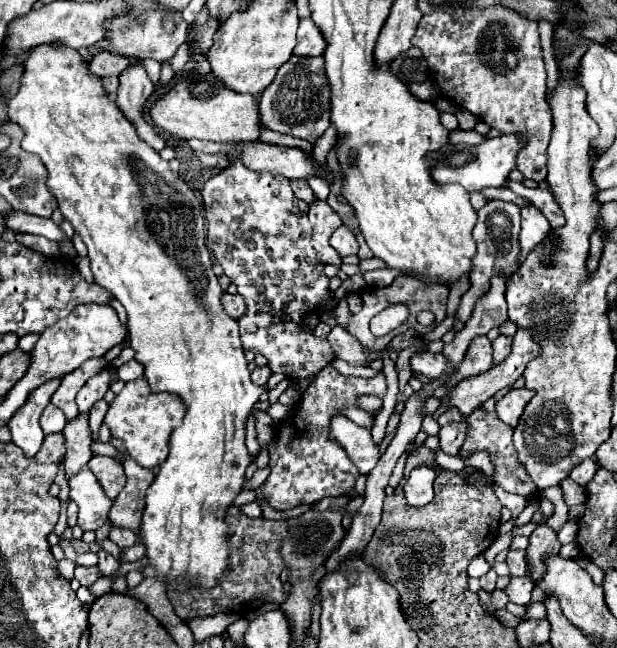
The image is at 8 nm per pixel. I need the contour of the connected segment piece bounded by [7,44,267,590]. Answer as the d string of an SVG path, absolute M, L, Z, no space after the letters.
M41 44L41 46L35 46L35 48L29 50L29 56L25 58L23 68L25 68L25 72L21 76L19 92L9 100L9 112L7 112L7 118L17 122L25 130L25 136L21 140L21 148L27 150L27 152L37 154L41 158L41 162L45 164L47 172L49 172L47 188L55 196L63 218L71 222L75 232L85 242L85 246L89 250L89 260L91 260L91 270L93 270L95 282L99 286L103 286L105 290L109 290L125 306L129 346L137 352L135 360L139 360L145 366L145 376L149 380L149 386L153 388L153 392L171 392L171 394L181 396L181 400L189 408L183 424L173 430L173 436L171 436L171 442L169 442L169 456L159 466L159 470L155 474L155 480L151 482L151 486L147 490L147 498L145 498L147 506L145 506L143 524L141 524L141 542L147 546L147 556L151 560L151 566L155 566L157 572L161 576L165 576L167 584L185 580L185 582L193 582L193 584L201 586L201 590L215 588L221 582L221 576L223 576L223 572L227 568L227 562L229 562L227 540L229 540L231 528L225 524L225 510L233 504L235 496L241 492L241 486L245 482L245 470L251 464L251 456L245 448L245 420L251 414L253 404L267 390L267 386L255 386L251 382L249 370L247 370L247 360L245 360L241 338L239 338L239 326L221 308L219 298L221 298L223 290L217 282L217 276L211 270L211 254L209 254L209 248L205 246L205 212L203 212L203 206L201 206L199 198L195 196L195 192L179 176L175 176L171 172L169 162L165 162L153 148L149 148L149 144L145 144L137 136L133 124L123 116L119 106L103 90L101 78L97 78L89 72L85 58L77 50L73 50L69 46Z

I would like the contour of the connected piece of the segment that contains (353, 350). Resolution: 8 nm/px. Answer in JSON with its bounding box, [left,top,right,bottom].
[327,324,367,366]

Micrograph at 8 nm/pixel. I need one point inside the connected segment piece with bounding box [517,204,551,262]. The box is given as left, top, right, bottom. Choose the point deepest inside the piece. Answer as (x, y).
(533, 226)

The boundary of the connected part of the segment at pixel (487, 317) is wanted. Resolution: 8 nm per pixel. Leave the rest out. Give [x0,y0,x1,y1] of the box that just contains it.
[443,274,509,368]

